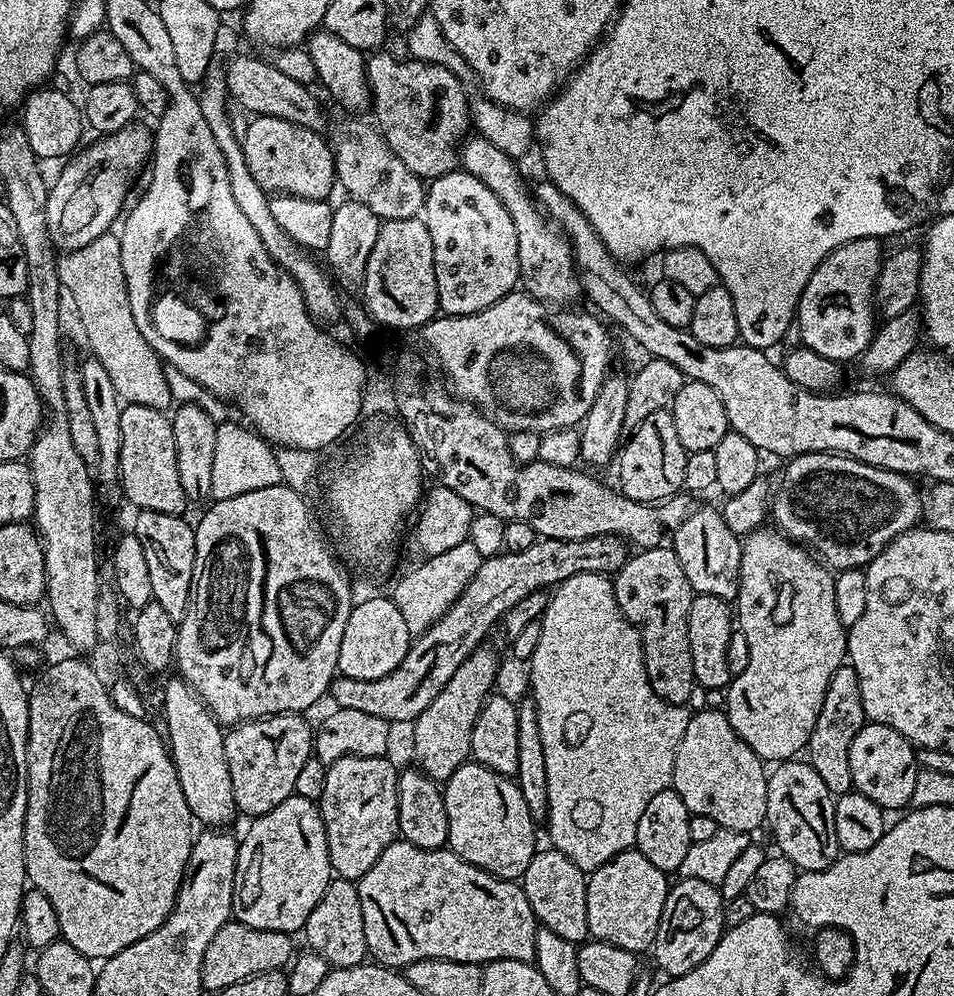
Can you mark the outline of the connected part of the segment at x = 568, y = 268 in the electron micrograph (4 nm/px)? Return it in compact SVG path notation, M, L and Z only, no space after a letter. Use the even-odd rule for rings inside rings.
M472 134L459 145L458 164L463 171L490 186L498 202L506 206L506 214L510 214L510 222L514 222L514 234L518 234L518 262L523 291L541 304L575 305L572 303L578 298L581 299L582 289L580 275L576 273L576 261L572 259L572 247L568 244L567 236L550 223L547 215L536 203L530 188L524 185L519 170L512 165L515 164L513 157L506 155L500 145L486 142L484 136Z

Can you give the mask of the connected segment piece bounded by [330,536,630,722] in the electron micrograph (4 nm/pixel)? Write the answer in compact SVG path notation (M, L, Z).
M595 536L581 540L546 540L537 538L534 546L517 552L504 552L499 556L481 559L478 570L462 594L448 607L422 635L415 637L408 647L406 658L398 662L390 674L377 680L359 680L337 675L330 689L330 700L336 708L359 710L374 714L389 722L408 720L415 722L422 710L442 694L442 686L450 682L454 670L481 644L488 631L495 629L500 619L526 594L551 589L574 574L603 572L615 574L628 560L630 548L618 536Z

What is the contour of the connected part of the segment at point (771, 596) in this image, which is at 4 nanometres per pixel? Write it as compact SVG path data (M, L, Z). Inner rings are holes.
M761 526L752 531L743 541L740 549L742 562L740 563L740 585L734 601L734 616L738 621L738 631L746 634L746 642L750 646L750 663L742 674L732 677L732 683L726 689L728 695L728 721L730 726L758 754L765 762L783 762L799 757L808 747L808 739L814 730L814 722L818 722L818 710L822 710L822 698L826 698L826 686L830 686L830 678L845 663L848 654L848 633L838 618L838 610L834 607L834 582L835 575L805 545L797 544L783 532L772 526Z

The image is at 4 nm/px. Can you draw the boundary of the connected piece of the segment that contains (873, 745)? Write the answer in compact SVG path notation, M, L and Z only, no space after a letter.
M866 722L862 730L854 734L854 742L850 742L852 787L870 798L870 802L874 802L879 808L907 809L912 802L917 771L916 748L911 740L898 734L898 730L885 724Z

